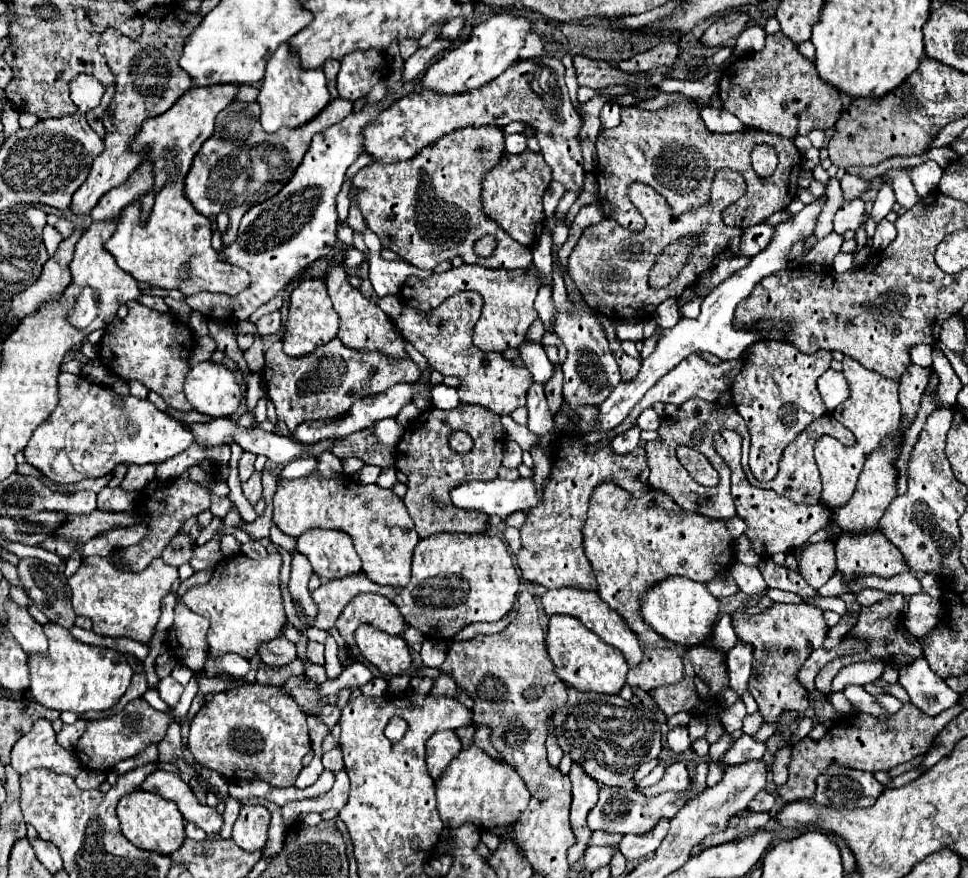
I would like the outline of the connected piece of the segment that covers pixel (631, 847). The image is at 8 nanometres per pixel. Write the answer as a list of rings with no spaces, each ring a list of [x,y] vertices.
[[[659,821],[657,827],[645,835],[625,835],[619,843],[621,853],[629,861],[649,859],[657,851],[657,845],[661,845],[661,841],[665,839],[667,831],[669,831],[669,821]]]

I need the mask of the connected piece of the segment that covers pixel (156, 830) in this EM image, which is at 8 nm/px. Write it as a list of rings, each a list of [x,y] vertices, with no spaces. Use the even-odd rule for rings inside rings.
[[[137,789],[133,793],[123,795],[117,805],[117,817],[121,823],[121,833],[139,849],[171,855],[185,841],[185,831],[183,831],[185,821],[177,805],[173,805],[173,801],[165,801],[163,797],[157,797],[157,793]]]

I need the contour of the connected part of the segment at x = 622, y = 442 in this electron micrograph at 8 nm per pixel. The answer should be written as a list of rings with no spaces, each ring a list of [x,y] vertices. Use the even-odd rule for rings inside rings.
[[[633,427],[633,429],[617,435],[617,437],[611,441],[613,453],[617,453],[617,455],[627,455],[627,453],[631,453],[631,451],[639,445],[639,433],[641,433],[641,429],[639,429],[639,427]]]

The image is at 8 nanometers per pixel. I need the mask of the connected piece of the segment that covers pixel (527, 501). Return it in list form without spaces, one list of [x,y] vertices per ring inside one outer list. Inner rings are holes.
[[[493,479],[489,483],[469,483],[453,489],[453,505],[477,509],[487,515],[499,515],[503,521],[515,513],[527,513],[539,503],[539,491],[533,479]]]

